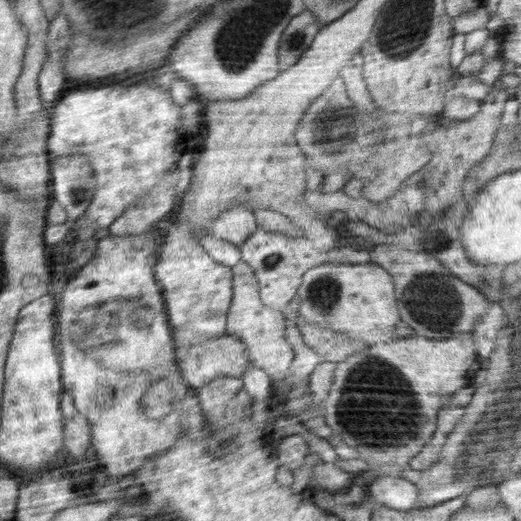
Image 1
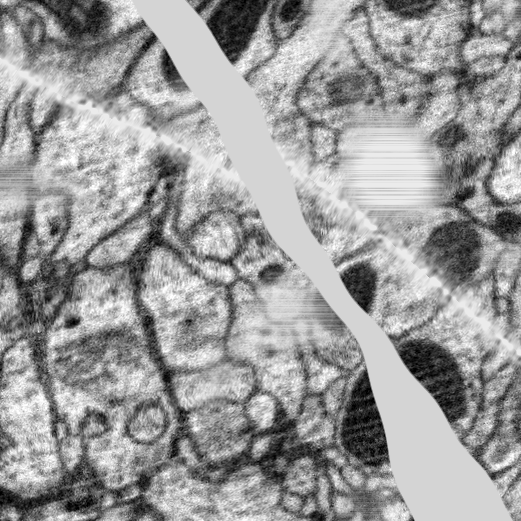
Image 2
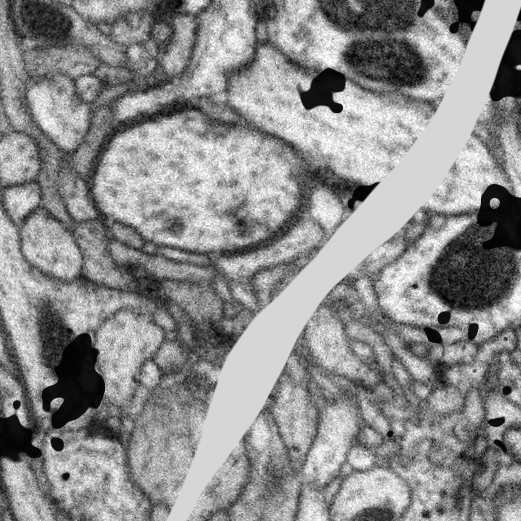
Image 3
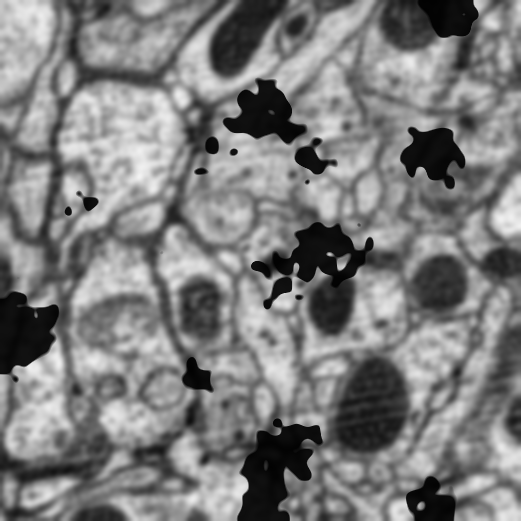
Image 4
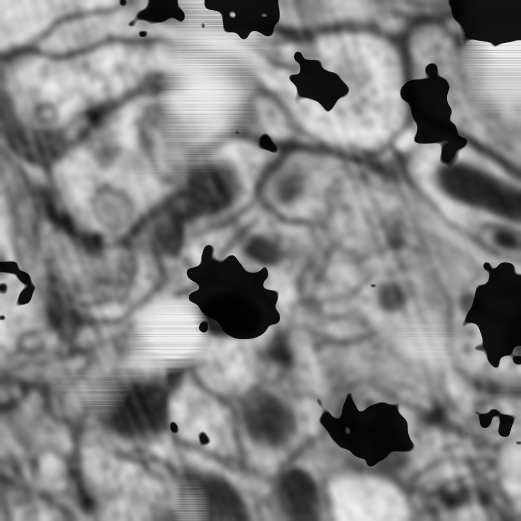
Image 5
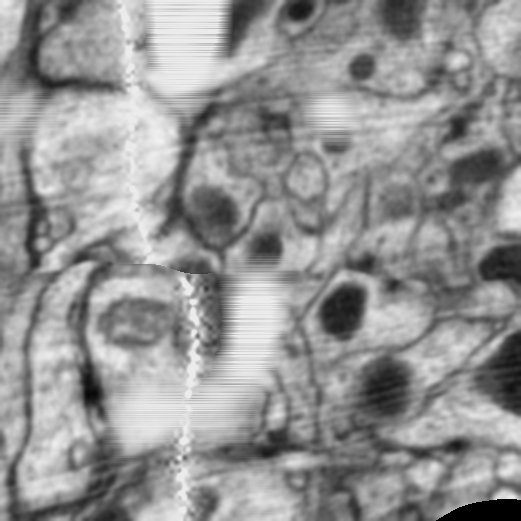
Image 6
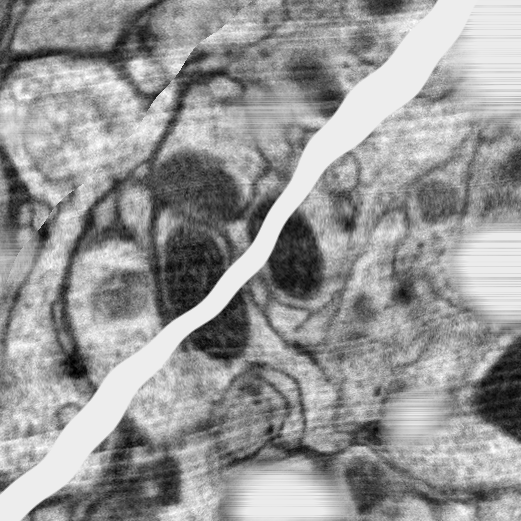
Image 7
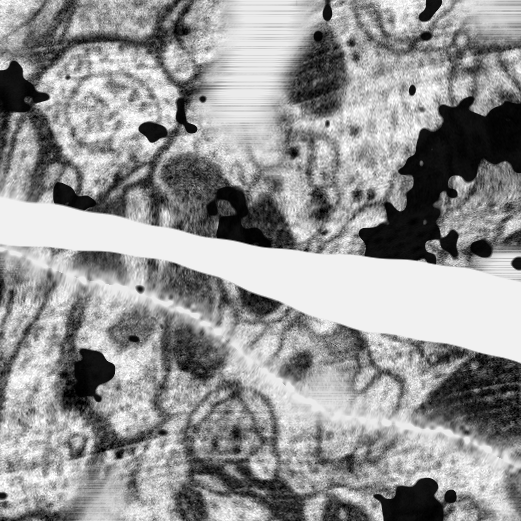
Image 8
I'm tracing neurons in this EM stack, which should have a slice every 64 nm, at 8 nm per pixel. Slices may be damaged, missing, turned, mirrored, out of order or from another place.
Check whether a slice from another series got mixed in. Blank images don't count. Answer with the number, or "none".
3

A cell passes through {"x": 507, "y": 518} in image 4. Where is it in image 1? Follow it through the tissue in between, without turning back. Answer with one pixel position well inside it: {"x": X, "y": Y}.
{"x": 517, "y": 490}

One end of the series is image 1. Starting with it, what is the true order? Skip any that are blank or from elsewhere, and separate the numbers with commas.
1, 2, 4, 5, 6, 7, 8

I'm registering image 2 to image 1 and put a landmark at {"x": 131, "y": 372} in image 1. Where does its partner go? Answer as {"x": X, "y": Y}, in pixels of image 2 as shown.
{"x": 121, "y": 401}

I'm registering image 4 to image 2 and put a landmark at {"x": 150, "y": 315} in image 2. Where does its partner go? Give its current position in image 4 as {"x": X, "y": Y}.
{"x": 166, "y": 287}

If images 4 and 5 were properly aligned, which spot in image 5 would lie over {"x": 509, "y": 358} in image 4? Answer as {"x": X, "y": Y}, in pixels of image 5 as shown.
{"x": 210, "y": 496}

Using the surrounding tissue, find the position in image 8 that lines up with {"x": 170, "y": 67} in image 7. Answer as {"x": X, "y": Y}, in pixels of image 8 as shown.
{"x": 196, "y": 57}

